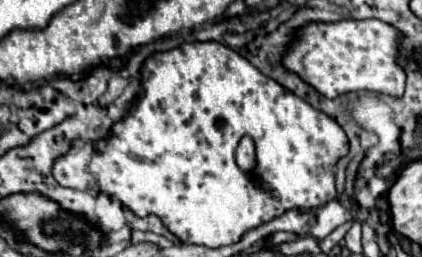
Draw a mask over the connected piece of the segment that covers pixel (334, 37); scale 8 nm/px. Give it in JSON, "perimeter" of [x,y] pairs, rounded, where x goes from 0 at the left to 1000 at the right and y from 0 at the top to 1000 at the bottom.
{"perimeter":[[[891,74],[801,89],[735,89],[706,121],[706,152],[673,222],[673,261],[706,284],[725,323],[749,339],[768,377],[791,385],[829,354],[891,354],[948,377],[962,292],[938,253],[948,128]]]}

